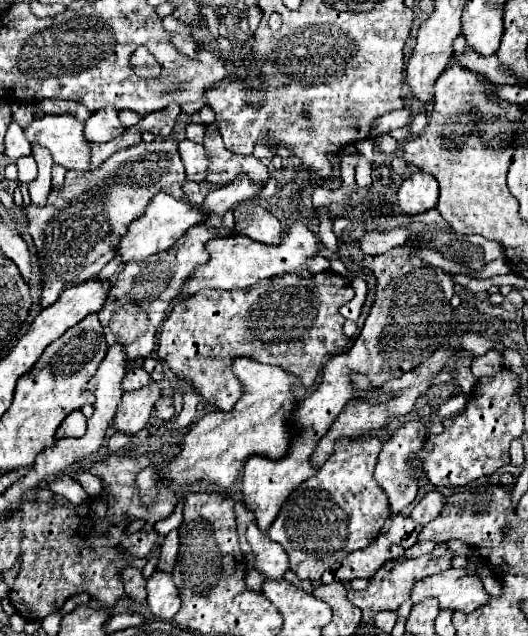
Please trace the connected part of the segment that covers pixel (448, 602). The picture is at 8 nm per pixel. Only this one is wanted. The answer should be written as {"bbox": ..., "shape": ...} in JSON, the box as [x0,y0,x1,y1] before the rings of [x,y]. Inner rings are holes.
{"bbox":[411,568,491,612],"shape":[[[449,568],[441,574],[419,580],[413,586],[411,600],[419,602],[425,598],[439,598],[441,610],[449,608],[449,610],[473,612],[485,606],[491,596],[485,592],[477,572]]]}

